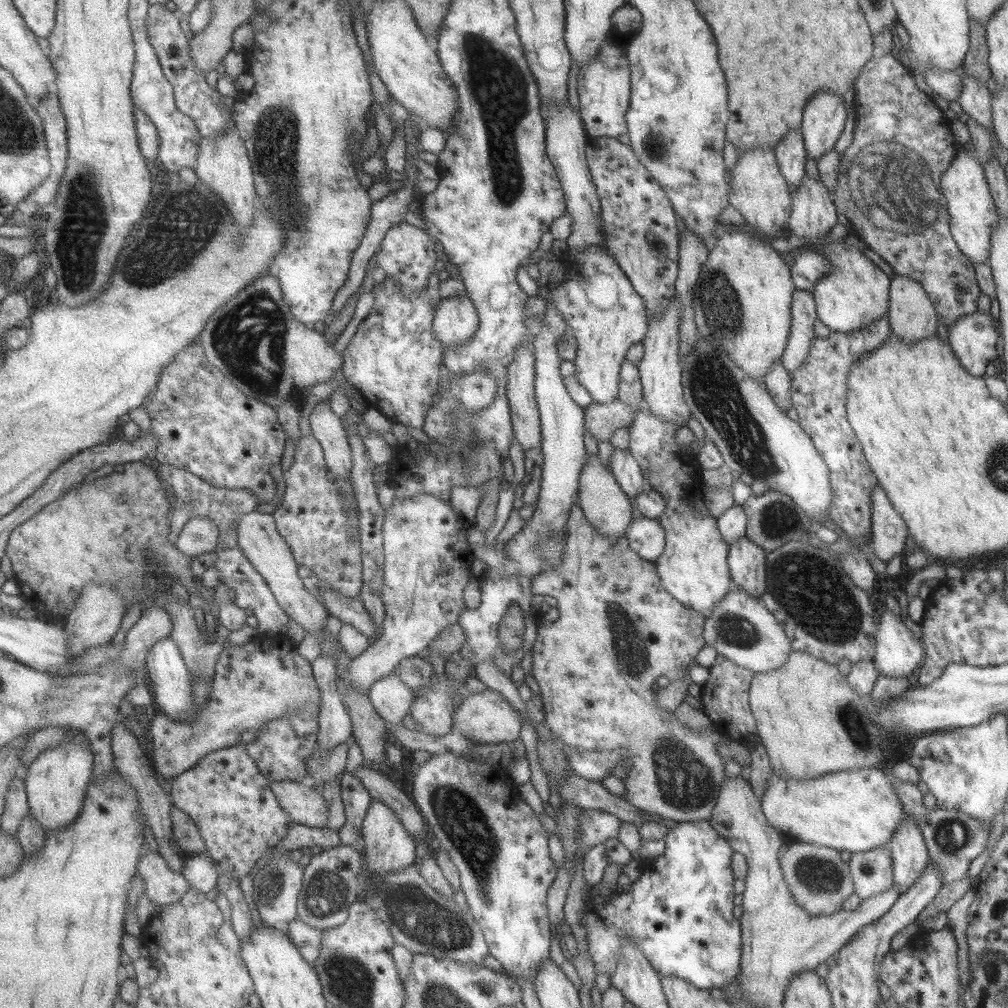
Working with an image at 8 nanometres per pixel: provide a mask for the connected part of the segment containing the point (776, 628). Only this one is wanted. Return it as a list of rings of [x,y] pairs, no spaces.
[[[735,585],[706,618],[703,635],[706,644],[715,648],[718,655],[725,656],[742,668],[749,668],[755,674],[782,668],[792,651],[784,627],[767,610],[760,597],[750,596]]]

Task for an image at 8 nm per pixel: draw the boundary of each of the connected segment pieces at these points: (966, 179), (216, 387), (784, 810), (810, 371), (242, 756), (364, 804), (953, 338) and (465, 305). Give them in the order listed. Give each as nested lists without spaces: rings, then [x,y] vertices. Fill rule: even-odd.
[[[959,145],[953,163],[941,176],[940,188],[947,201],[951,235],[959,249],[974,265],[988,263],[992,246],[991,234],[999,222],[999,214],[985,177],[984,167],[980,166],[977,158],[966,155],[964,148]]]
[[[202,339],[196,340],[196,344],[188,346],[175,357],[174,362],[164,368],[158,388],[151,392],[143,404],[152,417],[153,432],[162,443],[156,451],[156,464],[173,464],[203,477],[218,488],[249,488],[261,502],[276,500],[283,484],[278,467],[284,460],[289,436],[280,418],[279,409],[256,397],[248,396],[247,392],[234,384],[209,360]]]
[[[880,768],[841,770],[808,781],[784,780],[772,774],[761,806],[768,824],[779,833],[850,854],[888,846],[906,814],[892,781]]]
[[[884,315],[860,331],[846,335],[830,332],[828,339],[814,338],[804,365],[800,365],[791,378],[791,401],[798,413],[799,424],[830,471],[833,501],[829,516],[851,540],[863,538],[871,530],[872,495],[879,482],[847,419],[848,375],[852,365],[856,365],[867,352],[884,345],[890,334],[890,318]]]
[[[246,745],[215,750],[207,754],[198,766],[187,770],[173,782],[173,800],[175,807],[188,812],[192,819],[200,825],[203,837],[209,847],[210,857],[216,863],[222,874],[229,874],[234,878],[244,878],[255,871],[270,858],[270,852],[280,847],[284,838],[287,838],[290,825],[294,823],[290,812],[284,810],[278,800],[270,780],[259,767],[255,757],[251,755]]]
[[[348,771],[343,778],[343,800],[346,804],[348,824],[339,831],[342,844],[362,850],[365,844],[360,842],[360,838],[363,838],[365,821],[375,799],[365,783],[354,773]]]
[[[976,310],[976,313],[956,320],[956,323],[949,328],[949,344],[956,359],[964,367],[964,371],[976,377],[984,378],[988,364],[998,355],[996,344],[998,344],[998,326],[1001,326],[1001,320],[992,319],[989,312],[982,313]]]
[[[471,296],[444,298],[435,314],[434,330],[446,351],[470,342],[480,330],[480,311]]]

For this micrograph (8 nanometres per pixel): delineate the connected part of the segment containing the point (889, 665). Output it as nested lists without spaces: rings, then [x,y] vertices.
[[[887,608],[877,624],[876,642],[873,663],[884,676],[909,677],[924,660],[923,642],[902,623],[901,616],[893,615]]]

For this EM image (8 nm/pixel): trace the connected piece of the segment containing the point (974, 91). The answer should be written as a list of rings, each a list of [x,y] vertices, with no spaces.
[[[963,73],[962,78],[963,89],[960,93],[959,102],[963,111],[984,128],[991,129],[993,112],[991,109],[991,94],[986,83],[982,84],[979,80],[965,76]]]

